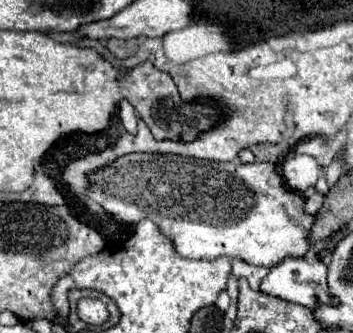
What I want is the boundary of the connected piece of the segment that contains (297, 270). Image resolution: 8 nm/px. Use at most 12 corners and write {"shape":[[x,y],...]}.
{"shape":[[284,259],[262,293],[304,305],[336,303],[320,259]]}

